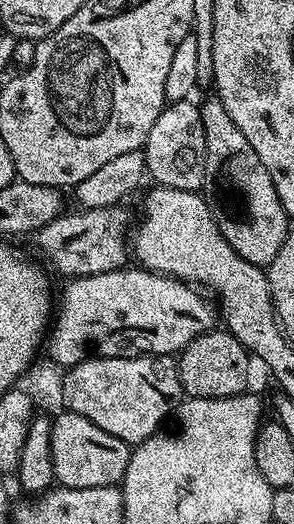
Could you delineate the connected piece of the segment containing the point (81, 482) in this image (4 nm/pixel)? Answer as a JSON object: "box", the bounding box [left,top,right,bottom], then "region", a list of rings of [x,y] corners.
{"box":[50,411,130,489],"region":[[[60,411],[52,417],[50,439],[55,480],[60,485],[77,489],[119,486],[123,482],[130,447],[122,439],[110,435],[110,431],[102,431],[102,427],[90,423],[90,419],[77,413]]]}

